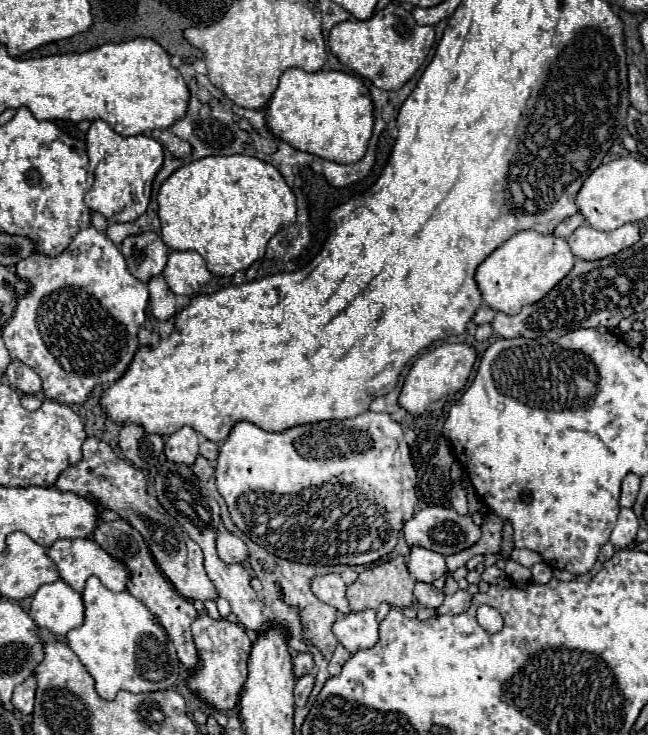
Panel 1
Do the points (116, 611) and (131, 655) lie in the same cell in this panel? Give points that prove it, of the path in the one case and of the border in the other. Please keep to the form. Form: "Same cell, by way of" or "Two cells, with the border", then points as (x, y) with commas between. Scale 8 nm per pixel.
Same cell, by way of (127, 642)

